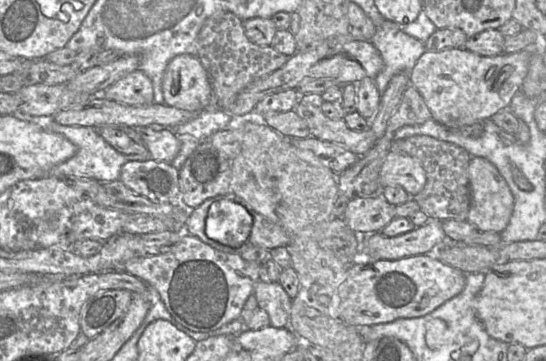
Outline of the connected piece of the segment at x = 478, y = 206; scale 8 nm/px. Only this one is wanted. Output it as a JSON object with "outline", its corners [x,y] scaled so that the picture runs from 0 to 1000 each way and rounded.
{"outline":[[[868,432],[857,457],[863,540],[855,612],[881,643],[918,645],[930,623],[941,582],[941,543],[912,468],[896,443]]]}

